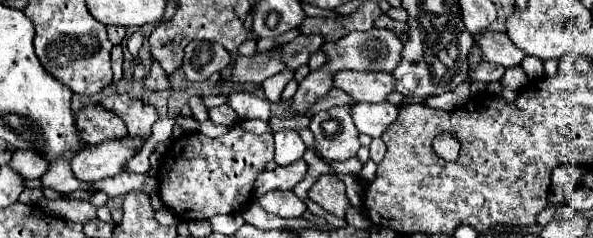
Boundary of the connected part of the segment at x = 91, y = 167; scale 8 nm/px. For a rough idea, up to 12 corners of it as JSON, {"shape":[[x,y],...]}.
{"shape":[[109,139],[85,145],[73,157],[79,181],[125,171],[145,139]]}

